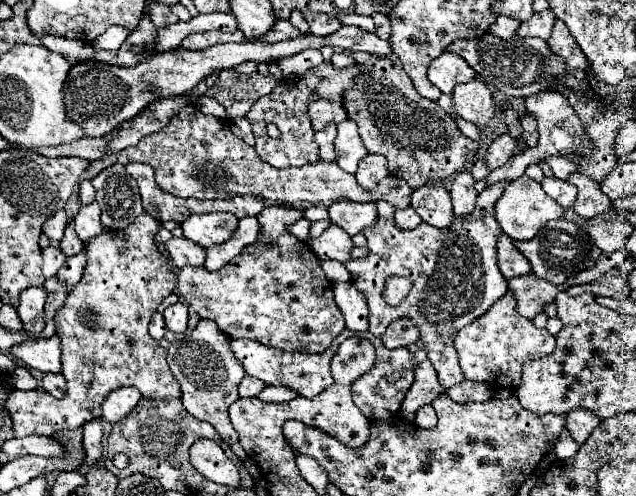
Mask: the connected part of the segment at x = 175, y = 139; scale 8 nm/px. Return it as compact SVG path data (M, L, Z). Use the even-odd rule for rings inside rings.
M192 105L182 107L182 111L178 111L178 115L174 115L164 129L142 137L138 145L118 153L118 163L126 165L130 161L152 165L156 169L156 181L164 191L194 199L230 199L234 195L246 193L280 205L302 201L329 205L340 200L365 203L384 199L396 209L406 209L410 207L412 195L412 187L394 175L382 179L374 191L366 191L358 185L356 177L342 171L336 161L316 161L304 167L274 169L270 163L260 159L254 147L230 131L230 121L204 115L198 107Z

